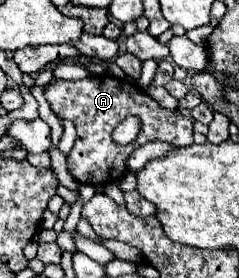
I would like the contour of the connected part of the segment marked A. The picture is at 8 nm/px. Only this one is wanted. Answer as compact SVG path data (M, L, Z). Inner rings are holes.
M109 74L85 80L61 80L53 76L51 82L45 86L45 98L59 118L71 120L77 128L77 142L71 154L67 156L69 172L77 182L103 186L121 180L127 172L127 158L131 156L131 152L151 140L163 140L175 146L193 144L193 118L183 116L181 112L161 108L149 94L145 94L139 86L135 86L129 80L119 80ZM127 114L139 116L143 128L135 142L121 146L113 142L111 132Z

